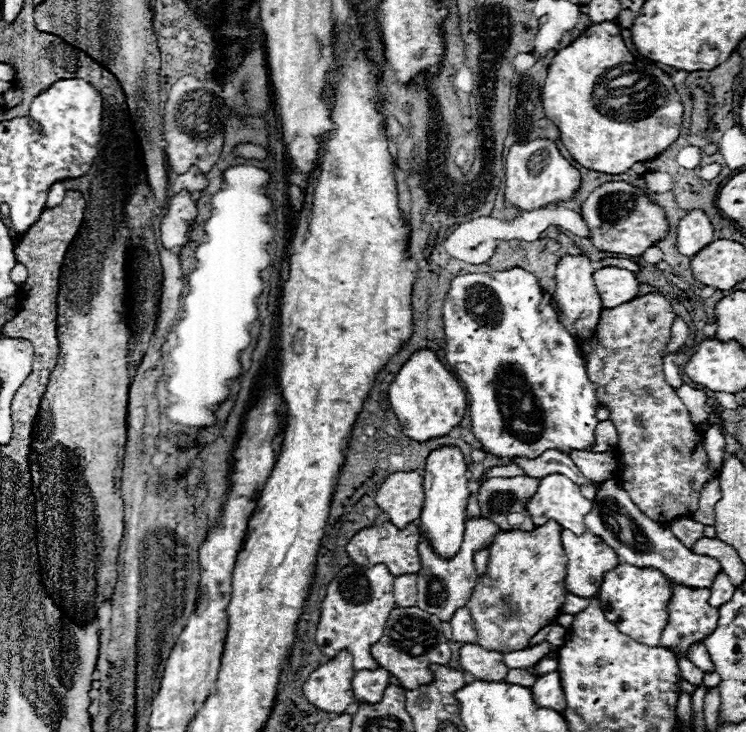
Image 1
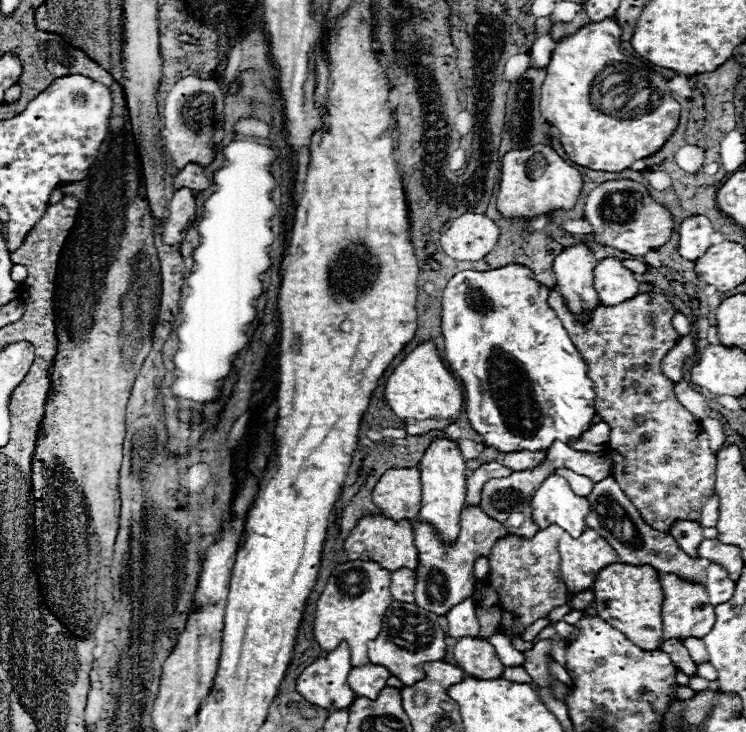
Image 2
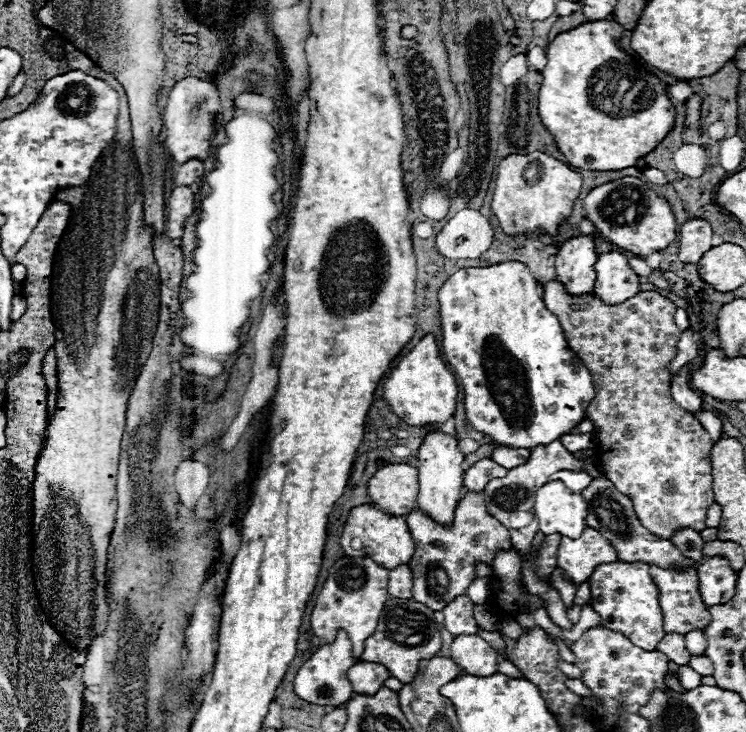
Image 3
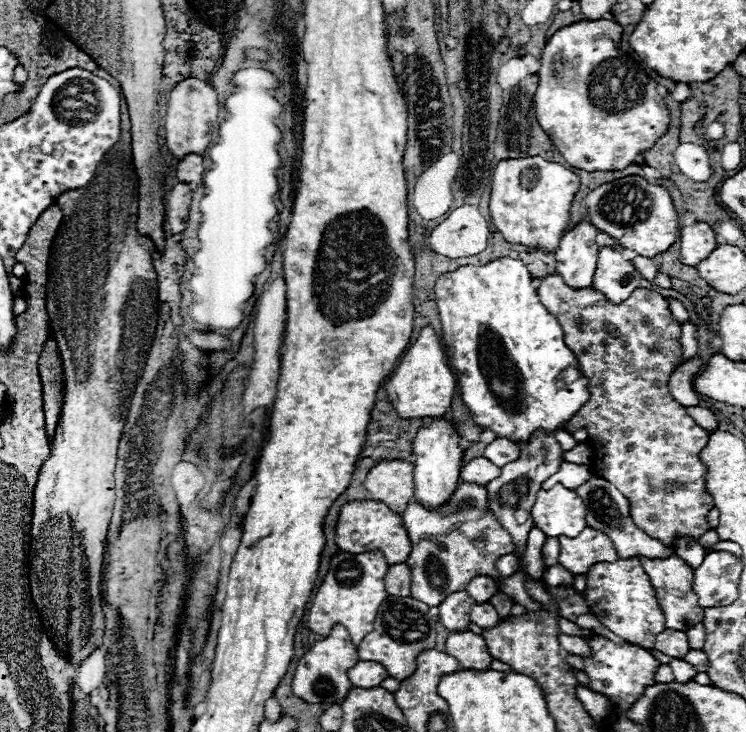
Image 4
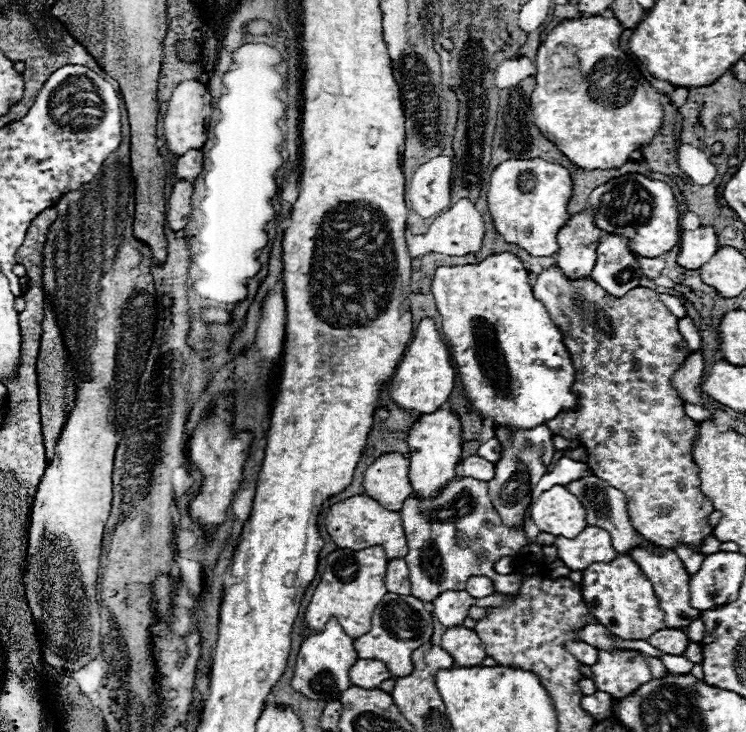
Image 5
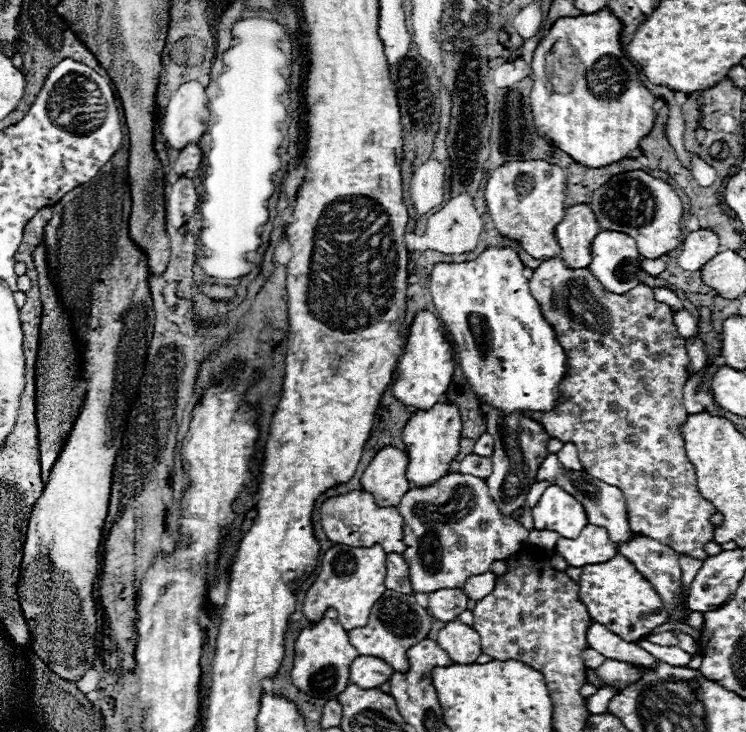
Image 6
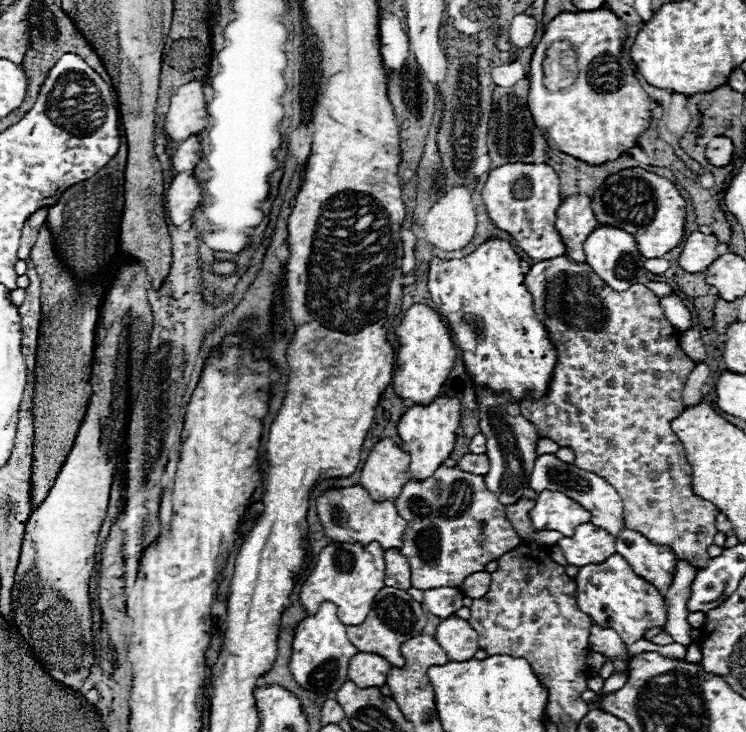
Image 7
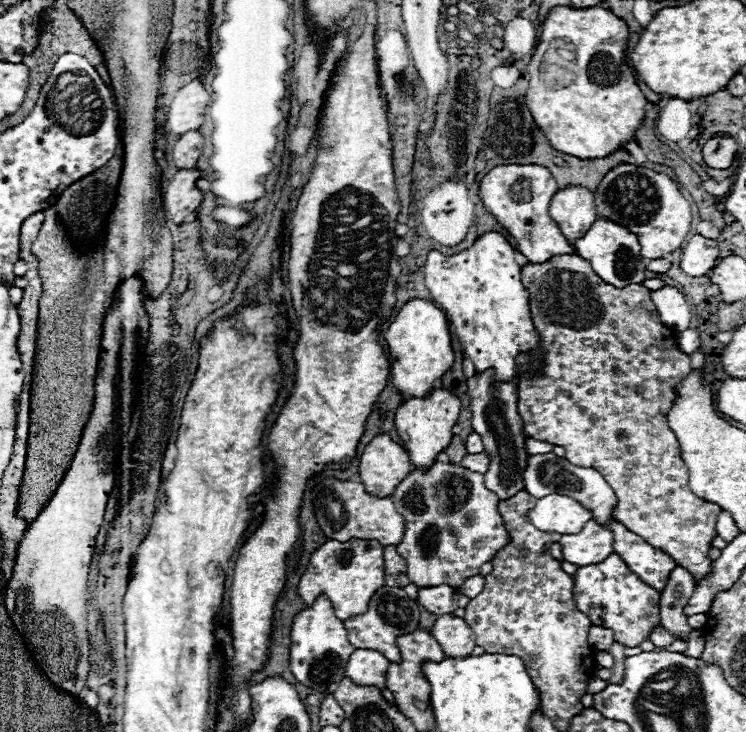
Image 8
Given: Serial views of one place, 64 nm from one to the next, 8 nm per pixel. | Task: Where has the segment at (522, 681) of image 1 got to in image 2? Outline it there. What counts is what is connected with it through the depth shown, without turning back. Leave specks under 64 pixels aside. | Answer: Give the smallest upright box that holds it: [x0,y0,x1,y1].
[502,666,532,684]

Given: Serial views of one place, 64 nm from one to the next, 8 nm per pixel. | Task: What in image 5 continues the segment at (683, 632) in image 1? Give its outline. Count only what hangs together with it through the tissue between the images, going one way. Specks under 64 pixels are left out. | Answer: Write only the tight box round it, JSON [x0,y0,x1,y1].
[628,546,700,628]

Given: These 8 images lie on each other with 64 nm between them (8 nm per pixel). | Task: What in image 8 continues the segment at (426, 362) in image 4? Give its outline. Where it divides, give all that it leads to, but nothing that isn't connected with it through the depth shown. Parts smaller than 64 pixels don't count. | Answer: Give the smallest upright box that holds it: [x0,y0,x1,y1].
[384,298,454,396]

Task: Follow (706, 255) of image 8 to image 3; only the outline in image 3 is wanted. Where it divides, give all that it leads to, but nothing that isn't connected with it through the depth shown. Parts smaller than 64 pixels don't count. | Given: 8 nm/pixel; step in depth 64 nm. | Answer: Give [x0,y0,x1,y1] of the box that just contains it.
[678,218,712,264]

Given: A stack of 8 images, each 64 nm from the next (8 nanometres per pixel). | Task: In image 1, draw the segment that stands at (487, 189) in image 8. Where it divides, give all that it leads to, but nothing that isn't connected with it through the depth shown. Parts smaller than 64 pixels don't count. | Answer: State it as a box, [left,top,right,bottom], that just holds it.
[504,140,580,210]

